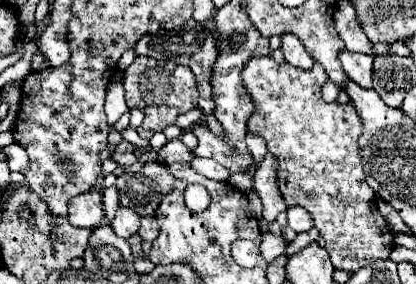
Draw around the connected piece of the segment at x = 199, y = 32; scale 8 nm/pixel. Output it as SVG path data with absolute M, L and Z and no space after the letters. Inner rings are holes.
M189 19L185 25L177 27L177 31L157 31L157 35L145 35L135 45L135 49L137 49L137 55L149 55L153 59L187 65L197 79L199 95L205 97L205 99L211 99L209 79L211 79L211 67L217 59L217 37L211 31L207 31L207 27L203 23L197 23L197 21Z

